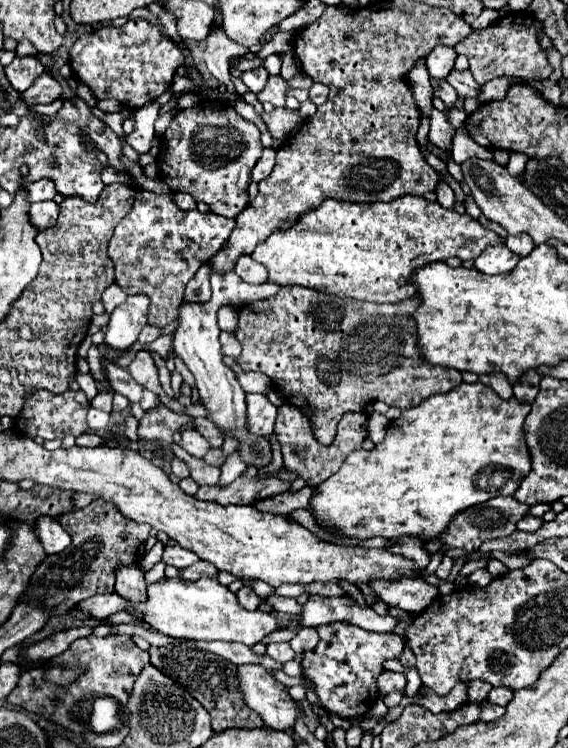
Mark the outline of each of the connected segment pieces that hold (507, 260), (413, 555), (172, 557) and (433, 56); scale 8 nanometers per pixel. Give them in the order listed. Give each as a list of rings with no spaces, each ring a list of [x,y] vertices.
[[[491,246],[479,258],[475,258],[473,268],[483,274],[503,274],[509,272],[519,262],[517,254],[511,254],[507,246]]]
[[[397,538],[397,544],[389,550],[415,560],[419,568],[425,568],[429,564],[429,554],[423,550],[423,540],[419,538]]]
[[[179,544],[177,546],[167,546],[165,552],[163,552],[163,562],[169,564],[169,566],[175,566],[175,568],[187,568],[191,564],[195,564],[199,560],[199,556],[187,548],[181,548]]]
[[[435,46],[427,56],[427,70],[433,78],[445,78],[453,70],[453,62],[457,58],[455,48],[451,46]]]

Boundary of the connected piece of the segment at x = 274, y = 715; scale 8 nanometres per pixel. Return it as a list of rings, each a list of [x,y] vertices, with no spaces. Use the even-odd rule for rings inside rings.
[[[245,664],[239,666],[239,680],[245,702],[255,712],[259,712],[267,728],[287,732],[295,726],[301,708],[289,696],[287,688],[273,678],[271,672],[257,664]]]

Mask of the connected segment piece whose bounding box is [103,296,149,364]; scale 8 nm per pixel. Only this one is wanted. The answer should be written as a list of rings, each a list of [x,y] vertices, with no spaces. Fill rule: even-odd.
[[[129,296],[125,304],[113,310],[103,344],[117,352],[105,354],[103,360],[117,364],[121,354],[137,342],[141,328],[147,324],[147,306],[149,306],[147,296]]]

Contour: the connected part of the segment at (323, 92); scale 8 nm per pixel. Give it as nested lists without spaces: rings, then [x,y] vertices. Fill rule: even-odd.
[[[313,84],[309,88],[309,100],[313,104],[317,104],[317,106],[321,106],[321,104],[327,102],[327,94],[329,94],[329,88],[325,84]]]

